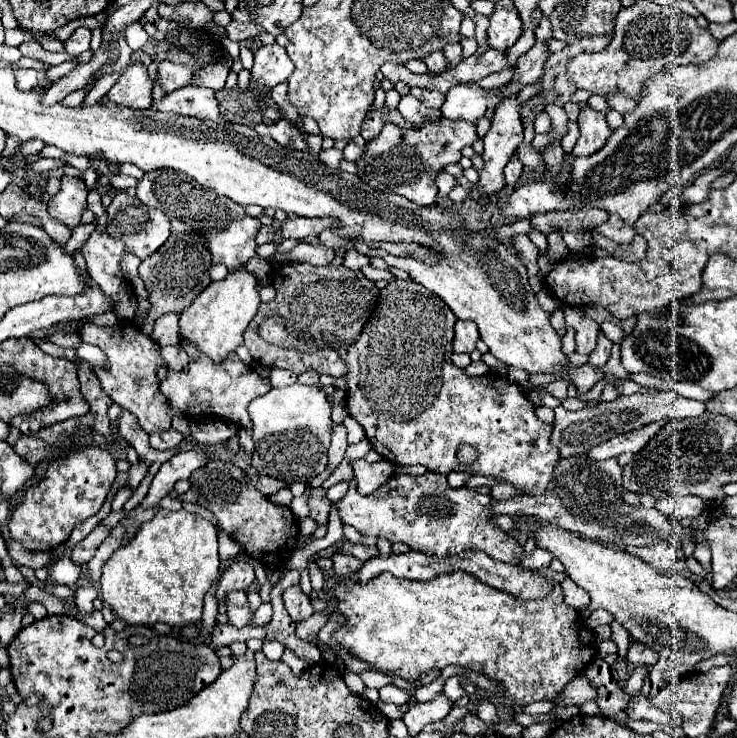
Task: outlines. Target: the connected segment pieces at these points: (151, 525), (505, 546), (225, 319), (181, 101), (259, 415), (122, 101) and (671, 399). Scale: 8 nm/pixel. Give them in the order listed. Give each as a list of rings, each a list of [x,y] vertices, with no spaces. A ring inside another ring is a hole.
[[[158,509],[152,521],[144,523],[132,543],[118,549],[102,567],[102,601],[128,625],[154,625],[168,623],[174,629],[196,625],[202,619],[204,595],[220,577],[218,559],[218,531],[216,527],[184,509],[168,511]]]
[[[428,471],[422,477],[392,475],[380,489],[366,497],[350,487],[338,505],[338,513],[344,525],[352,525],[362,535],[384,537],[392,543],[402,541],[424,555],[442,559],[464,551],[484,551],[496,561],[520,565],[522,547],[514,537],[490,523],[492,515],[486,511],[490,503],[492,497],[468,487],[452,489],[446,483],[446,475]]]
[[[238,269],[228,273],[224,281],[210,283],[194,299],[194,303],[180,315],[180,331],[214,363],[220,363],[222,359],[226,359],[228,353],[236,351],[236,347],[242,343],[242,333],[248,327],[248,323],[254,319],[258,307],[260,307],[260,297],[258,297],[256,277],[244,269]]]
[[[194,85],[166,93],[160,101],[154,101],[152,105],[158,111],[172,111],[188,117],[210,119],[210,121],[216,121],[220,115],[214,91],[206,87],[194,87]]]
[[[294,383],[288,387],[272,387],[266,395],[256,397],[248,405],[254,423],[254,453],[252,465],[268,477],[286,483],[308,483],[328,465],[328,445],[332,435],[332,405],[322,387]]]
[[[130,63],[106,97],[118,105],[148,109],[152,103],[152,81],[148,79],[146,65]]]
[[[658,391],[652,395],[630,395],[630,397],[618,397],[612,403],[598,403],[596,407],[586,407],[582,411],[568,411],[562,405],[554,409],[554,429],[550,443],[559,451],[560,457],[580,455],[594,447],[596,443],[604,443],[616,435],[636,431],[638,427],[650,425],[652,421],[662,421],[662,419],[686,419],[686,417],[698,417],[706,411],[706,403],[702,401],[692,401],[686,399],[678,393],[668,393],[668,391]]]

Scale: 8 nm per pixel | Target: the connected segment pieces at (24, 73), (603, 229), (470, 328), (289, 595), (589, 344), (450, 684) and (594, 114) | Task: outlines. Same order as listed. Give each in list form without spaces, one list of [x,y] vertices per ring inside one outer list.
[[[16,69],[16,83],[18,89],[34,89],[34,87],[52,87],[52,83],[46,79],[46,69],[36,71],[36,69]]]
[[[616,215],[608,217],[608,221],[602,223],[600,227],[596,227],[596,231],[602,233],[604,237],[612,239],[614,243],[632,243],[634,237],[636,237],[634,225],[628,225],[624,221],[620,221]]]
[[[456,321],[454,327],[454,353],[472,353],[478,341],[478,327],[474,321]]]
[[[288,587],[282,593],[282,599],[284,599],[284,607],[286,607],[286,611],[288,611],[288,615],[292,617],[294,623],[306,621],[314,613],[308,595],[304,595],[300,591],[300,587]]]
[[[566,307],[564,317],[566,317],[566,323],[576,331],[576,345],[578,345],[576,351],[582,355],[590,355],[592,349],[596,347],[600,325],[594,319],[582,315],[574,307]]]
[[[456,675],[456,677],[450,677],[450,679],[446,681],[446,685],[444,685],[444,695],[446,695],[452,703],[464,695],[464,689],[460,687],[460,677],[458,677],[458,675]]]
[[[590,107],[580,111],[578,127],[580,127],[580,139],[574,145],[574,151],[572,151],[574,155],[592,155],[594,151],[604,147],[606,139],[612,133],[612,129],[608,127],[606,115]]]

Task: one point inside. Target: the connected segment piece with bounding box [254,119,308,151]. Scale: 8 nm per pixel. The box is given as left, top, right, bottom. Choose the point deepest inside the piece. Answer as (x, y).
(284, 132)

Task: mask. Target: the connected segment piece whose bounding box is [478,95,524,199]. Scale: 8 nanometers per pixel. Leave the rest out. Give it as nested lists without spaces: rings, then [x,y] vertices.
[[[510,95],[510,97],[504,97],[500,101],[500,105],[494,109],[494,117],[492,117],[492,127],[490,131],[486,133],[486,137],[482,139],[484,141],[484,169],[480,173],[480,181],[478,181],[478,187],[484,191],[484,199],[492,193],[498,193],[506,183],[504,183],[504,167],[510,159],[510,155],[516,151],[516,147],[522,143],[522,137],[524,137],[524,129],[522,129],[522,119],[520,119],[520,109],[524,107],[524,103],[520,101],[518,95]]]

